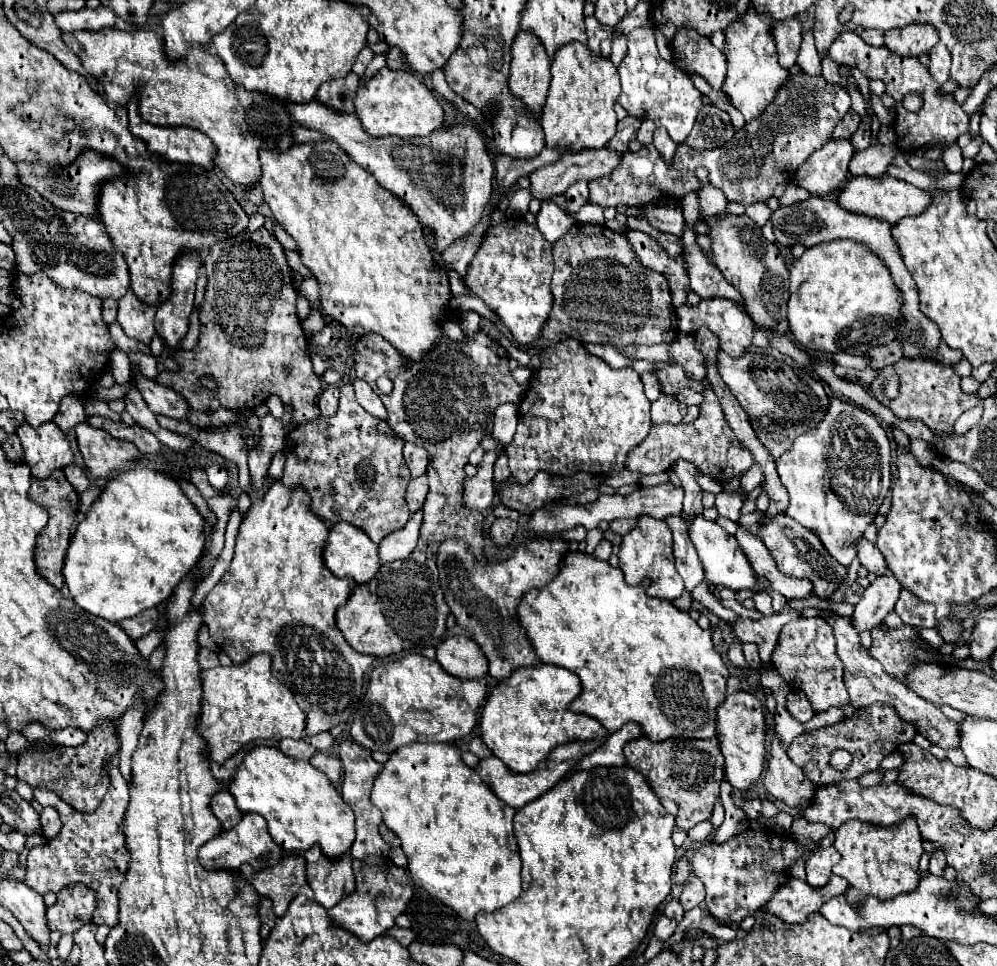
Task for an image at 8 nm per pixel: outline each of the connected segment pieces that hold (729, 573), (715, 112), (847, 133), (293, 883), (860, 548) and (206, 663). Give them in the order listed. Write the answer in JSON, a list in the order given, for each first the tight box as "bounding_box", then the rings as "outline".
[{"bounding_box":[683,515,755,591],"outline":[[[693,515],[691,519],[683,519],[683,521],[689,525],[689,537],[705,567],[705,577],[713,585],[731,587],[735,591],[755,587],[755,571],[749,567],[749,561],[745,559],[743,551],[737,547],[737,539],[733,535],[727,535],[727,531],[723,531],[715,521],[707,521],[703,515]]]},{"bounding_box":[685,105,735,149],"outline":[[[703,105],[693,131],[685,139],[685,145],[693,149],[723,147],[733,137],[733,133],[735,129],[731,125],[731,117],[727,111],[715,105]]]},{"bounding_box":[833,111,861,139],"outline":[[[849,111],[849,113],[841,119],[841,123],[837,123],[837,127],[835,127],[835,131],[833,131],[833,137],[835,137],[835,139],[837,139],[837,137],[851,137],[851,135],[857,131],[859,123],[861,123],[861,117],[859,117],[855,111]]]},{"bounding_box":[239,853,315,917],"outline":[[[287,853],[275,867],[253,871],[251,867],[239,867],[241,875],[257,889],[261,897],[273,899],[273,911],[281,917],[287,911],[287,905],[293,895],[307,895],[315,899],[313,889],[307,881],[305,857],[297,853]]]},{"bounding_box":[857,537,887,575],"outline":[[[861,537],[857,541],[857,559],[861,561],[863,567],[867,567],[869,571],[873,571],[877,575],[881,575],[881,573],[887,571],[887,563],[885,563],[881,551],[875,547],[875,543],[867,541],[865,537]]]},{"bounding_box":[199,647,219,669],"outline":[[[201,647],[201,651],[199,651],[199,663],[201,663],[201,667],[203,667],[203,669],[209,669],[209,667],[217,667],[217,665],[219,665],[217,653],[213,653],[213,651],[209,651],[209,649]]]}]

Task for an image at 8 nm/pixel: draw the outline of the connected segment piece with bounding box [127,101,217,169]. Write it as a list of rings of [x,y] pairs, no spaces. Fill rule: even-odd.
[[[135,101],[133,103],[127,103],[127,111],[129,111],[129,129],[135,133],[135,137],[141,137],[147,143],[149,151],[159,153],[161,157],[165,157],[169,161],[195,163],[195,165],[201,165],[201,167],[207,167],[207,169],[213,169],[215,167],[217,147],[213,147],[213,141],[205,133],[201,133],[197,129],[191,129],[191,127],[157,127],[157,125],[145,123],[137,115]]]

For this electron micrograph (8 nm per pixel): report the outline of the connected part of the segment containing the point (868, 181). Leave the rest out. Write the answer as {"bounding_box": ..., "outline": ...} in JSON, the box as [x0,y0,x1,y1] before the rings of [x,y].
{"bounding_box":[837,175,929,225],"outline":[[[863,175],[863,177],[851,177],[839,189],[837,205],[841,205],[845,211],[851,211],[857,215],[867,215],[867,217],[877,217],[881,221],[895,225],[899,219],[903,219],[907,215],[921,213],[921,209],[925,209],[929,205],[929,193],[925,193],[925,191],[905,183],[905,181],[893,179],[889,175],[883,175],[883,177]]]}

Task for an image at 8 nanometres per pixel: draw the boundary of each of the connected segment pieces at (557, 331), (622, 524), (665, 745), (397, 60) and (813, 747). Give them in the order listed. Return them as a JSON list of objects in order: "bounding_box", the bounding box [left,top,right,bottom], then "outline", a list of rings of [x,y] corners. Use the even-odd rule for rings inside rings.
[{"bounding_box":[541,223,677,345],"outline":[[[575,223],[553,245],[553,257],[553,311],[541,329],[545,339],[555,341],[563,333],[581,343],[613,345],[613,325],[643,329],[647,345],[667,343],[671,339],[671,333],[677,329],[677,315],[667,279],[639,263],[625,235],[615,233],[605,225]]]},{"bounding_box":[609,519,635,535],"outline":[[[617,519],[617,521],[611,521],[609,527],[611,527],[613,533],[625,535],[625,533],[629,533],[635,527],[635,519]]]},{"bounding_box":[623,737,725,831],"outline":[[[639,737],[639,739],[633,739],[633,741],[625,743],[623,751],[625,751],[627,765],[633,767],[635,771],[643,773],[649,779],[649,783],[653,785],[653,791],[659,797],[671,797],[677,803],[677,807],[679,807],[677,817],[675,817],[677,827],[689,831],[697,823],[701,823],[701,821],[705,821],[705,819],[711,817],[713,803],[719,797],[719,783],[725,777],[723,755],[719,751],[717,737],[713,737],[713,739],[673,739],[673,737],[669,737],[665,741],[651,741],[649,737]]]},{"bounding_box":[387,47,405,69],"outline":[[[391,47],[387,55],[387,67],[389,69],[403,69],[405,67],[405,55],[399,47]]]},{"bounding_box":[787,703,917,785],"outline":[[[873,703],[851,719],[843,719],[837,725],[807,731],[807,733],[795,737],[787,749],[787,755],[789,755],[789,759],[793,759],[793,763],[797,763],[797,767],[801,767],[805,771],[805,775],[815,785],[839,783],[841,779],[855,779],[867,771],[877,769],[877,765],[883,761],[885,755],[889,755],[899,745],[913,741],[915,733],[917,733],[917,729],[911,723],[901,723],[901,719],[897,719],[897,715],[893,715],[891,707],[885,707],[883,703]],[[837,749],[845,749],[853,755],[853,761],[845,771],[837,771],[829,763],[831,753]]]}]

